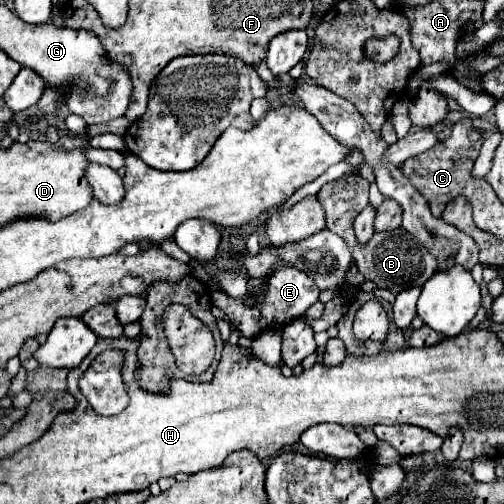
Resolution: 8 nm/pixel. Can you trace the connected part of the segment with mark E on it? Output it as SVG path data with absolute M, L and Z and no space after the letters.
M280 267L274 273L270 273L266 279L268 279L268 289L258 297L250 295L250 299L246 303L232 299L224 291L212 293L214 305L218 305L226 313L226 319L244 337L254 337L254 335L262 333L264 329L284 329L294 319L302 317L306 313L306 309L318 301L320 291L318 291L316 283L312 281L310 275L304 275L304 271L300 271L296 267Z

